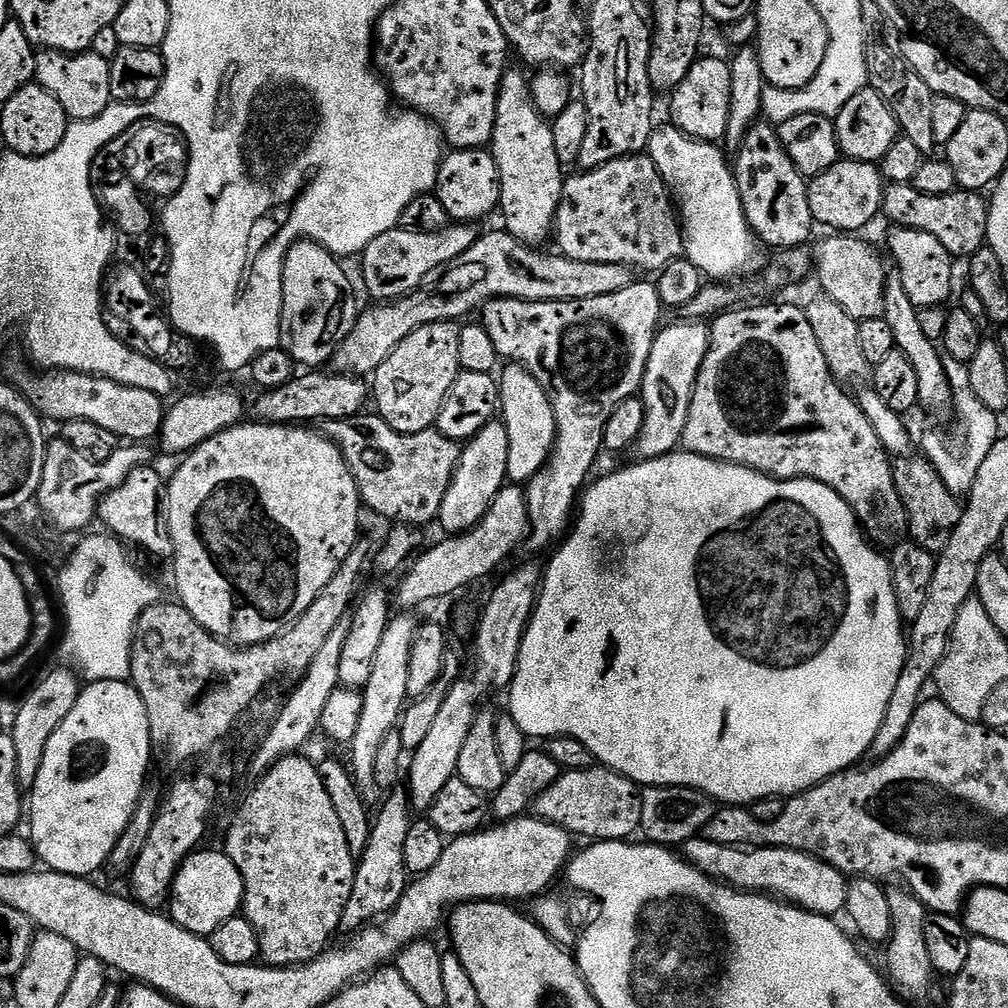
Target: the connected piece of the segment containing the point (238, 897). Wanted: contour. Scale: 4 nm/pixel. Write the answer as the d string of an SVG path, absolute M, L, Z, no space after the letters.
M197 850L191 856L184 859L184 864L177 870L176 877L172 883L170 893L170 919L178 926L190 930L190 934L211 938L214 930L222 926L230 918L234 918L241 911L244 902L244 883L242 874L238 874L238 866L228 857L228 853L223 850L217 852L204 852Z

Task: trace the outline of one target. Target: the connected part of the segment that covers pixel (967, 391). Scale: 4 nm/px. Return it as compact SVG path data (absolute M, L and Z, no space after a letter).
M942 354L943 369L946 370L947 381L950 382L952 392L953 413L956 412L957 434L950 437L940 431L934 430L925 434L922 440L921 451L938 471L948 489L958 498L966 496L971 492L974 482L977 480L978 470L990 449L994 446L1001 434L999 415L983 405L974 395L974 389L970 385L970 374L967 364L958 362L950 355Z

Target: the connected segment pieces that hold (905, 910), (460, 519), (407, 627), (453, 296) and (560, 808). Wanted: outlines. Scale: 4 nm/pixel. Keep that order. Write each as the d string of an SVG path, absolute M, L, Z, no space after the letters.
M904 890L899 891L888 892L892 933L886 945L888 951L886 976L894 985L896 995L905 1005L912 1006L912 1004L924 1004L931 998L932 979L937 979L938 974L932 968L930 953L926 950L926 918L930 913L916 896Z
M500 418L482 426L482 430L478 430L478 434L463 445L460 461L442 498L442 510L438 517L438 524L445 528L445 533L468 532L482 522L494 498L506 487L509 454L510 438L503 419Z
M400 614L393 615L386 626L386 634L382 634L382 642L378 645L378 654L374 657L374 671L370 673L370 682L364 689L362 695L362 716L358 718L358 730L354 730L354 738L350 745L352 760L350 759L350 771L356 779L356 787L361 793L369 794L377 791L374 782L374 761L378 758L378 746L389 734L397 731L400 717L409 699L406 690L406 674L410 662L410 646L416 637L418 620L415 615Z
M506 230L500 232L488 232L481 235L457 258L456 263L451 265L443 274L429 279L420 285L416 291L400 300L385 303L383 306L372 306L359 313L356 325L350 330L350 334L342 342L342 346L334 353L330 364L335 371L342 376L371 377L394 354L398 342L410 338L414 330L422 330L422 326L430 326L438 322L460 322L472 311L483 309L490 300L533 300L534 302L570 302L582 298L602 298L602 294L618 294L618 290L626 290L634 282L633 269L621 264L591 264L590 262L578 262L566 258L562 254L547 256L535 247L515 240Z
M593 766L577 772L564 772L546 794L536 799L534 815L537 820L556 824L573 837L585 836L588 842L633 839L640 832L642 818L641 789L630 778L611 768Z

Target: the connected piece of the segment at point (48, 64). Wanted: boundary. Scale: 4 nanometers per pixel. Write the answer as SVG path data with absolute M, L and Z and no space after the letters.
M37 51L35 83L42 85L54 98L58 98L69 121L98 118L114 101L110 90L110 61L94 51L65 56L62 52Z

